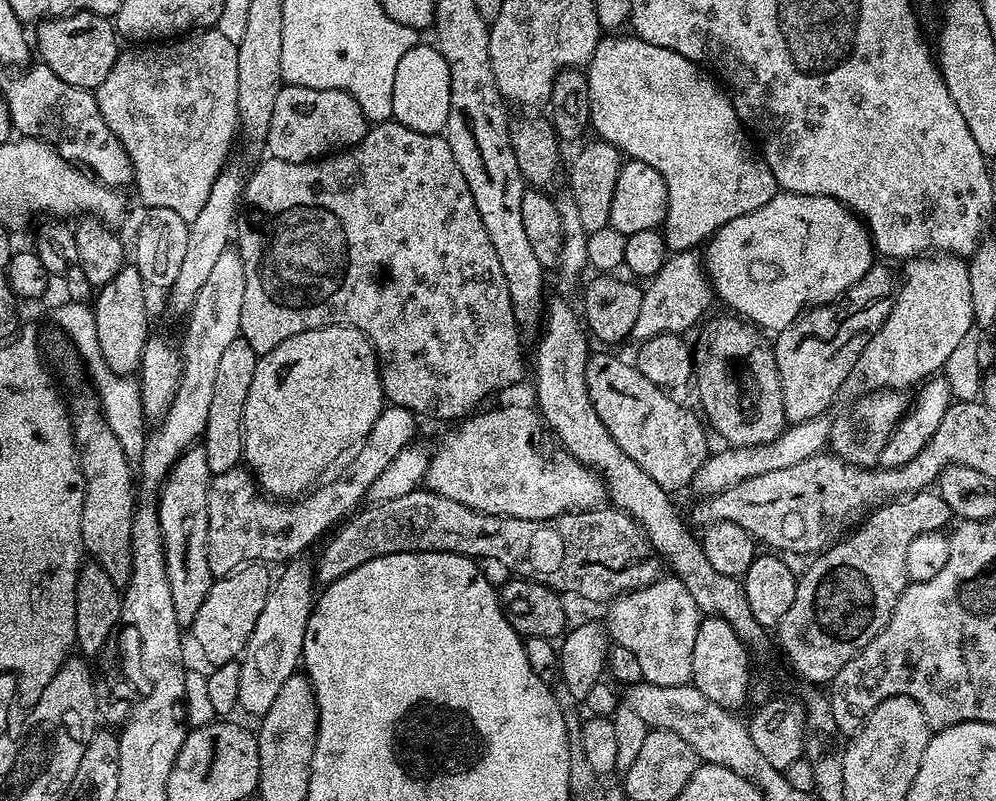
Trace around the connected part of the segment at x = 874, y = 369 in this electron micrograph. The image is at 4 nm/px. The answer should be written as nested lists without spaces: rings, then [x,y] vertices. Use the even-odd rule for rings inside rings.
[[[951,254],[913,256],[912,259],[903,261],[902,268],[904,273],[901,276],[899,273],[896,295],[886,322],[882,322],[878,334],[874,334],[874,338],[866,342],[862,354],[858,354],[858,362],[854,362],[846,382],[840,388],[840,396],[848,399],[848,402],[859,400],[865,392],[908,390],[911,384],[917,385],[939,373],[958,342],[974,326],[970,302],[970,274],[967,263],[961,257]]]

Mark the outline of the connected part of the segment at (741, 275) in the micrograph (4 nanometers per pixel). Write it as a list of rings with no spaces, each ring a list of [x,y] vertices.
[[[783,190],[777,191],[766,206],[726,222],[707,241],[707,248],[708,281],[719,303],[721,300],[729,304],[735,315],[772,334],[790,327],[806,310],[839,300],[847,288],[857,284],[874,266],[872,236],[852,209],[829,196],[803,196]]]

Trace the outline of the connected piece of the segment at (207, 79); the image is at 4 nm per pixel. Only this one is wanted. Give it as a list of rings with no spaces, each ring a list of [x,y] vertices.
[[[196,30],[183,38],[172,38],[167,42],[152,42],[147,46],[128,46],[117,56],[110,74],[106,74],[106,82],[102,86],[94,89],[98,110],[102,110],[102,118],[106,118],[106,124],[114,134],[118,134],[118,142],[126,146],[126,154],[130,154],[130,162],[134,166],[134,189],[140,195],[140,200],[144,203],[145,209],[161,208],[162,210],[174,210],[178,218],[191,221],[198,218],[202,211],[202,206],[206,206],[206,198],[210,198],[210,190],[218,178],[218,174],[224,169],[224,165],[229,163],[228,151],[232,148],[232,139],[238,136],[238,50],[237,44],[230,42],[226,34],[218,30]]]

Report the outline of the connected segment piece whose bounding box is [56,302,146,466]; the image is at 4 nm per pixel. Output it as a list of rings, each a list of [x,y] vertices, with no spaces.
[[[64,302],[64,305],[56,312],[56,320],[59,331],[64,334],[76,346],[76,351],[80,354],[80,359],[86,365],[87,375],[96,383],[94,387],[95,395],[100,401],[101,408],[104,409],[104,416],[108,419],[110,430],[122,442],[122,450],[126,458],[133,466],[139,465],[142,454],[144,453],[144,442],[146,439],[146,421],[142,410],[142,398],[140,397],[139,383],[132,376],[119,376],[117,372],[112,372],[110,366],[100,353],[98,346],[98,330],[96,329],[95,311],[84,302]]]

